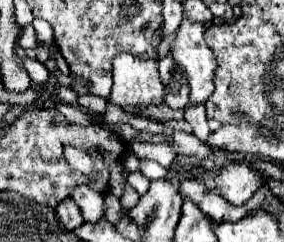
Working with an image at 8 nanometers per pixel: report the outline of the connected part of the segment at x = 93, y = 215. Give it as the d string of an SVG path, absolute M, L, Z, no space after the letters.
M88 185L74 187L72 193L68 195L68 199L72 199L80 207L80 213L82 213L84 221L94 223L94 221L98 221L102 217L104 197L102 197L102 193L92 191Z

